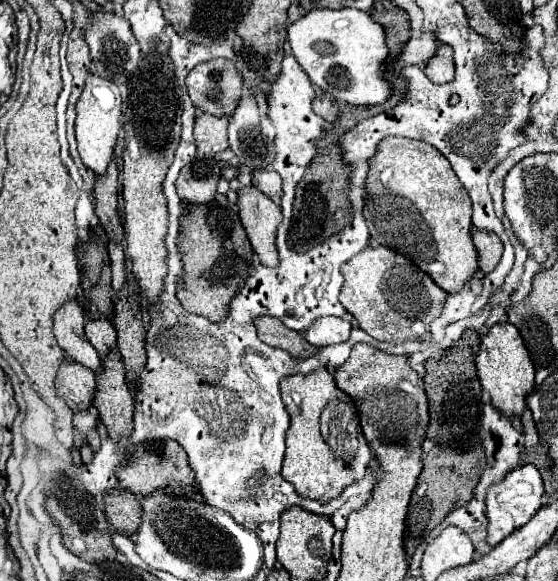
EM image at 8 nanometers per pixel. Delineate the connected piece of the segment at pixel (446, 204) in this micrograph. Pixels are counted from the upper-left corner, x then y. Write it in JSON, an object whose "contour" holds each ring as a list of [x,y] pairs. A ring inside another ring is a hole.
{"contour":[[[387,137],[379,143],[367,177],[365,219],[371,237],[425,271],[447,291],[461,291],[481,269],[471,239],[471,199],[451,163],[429,143]]]}

